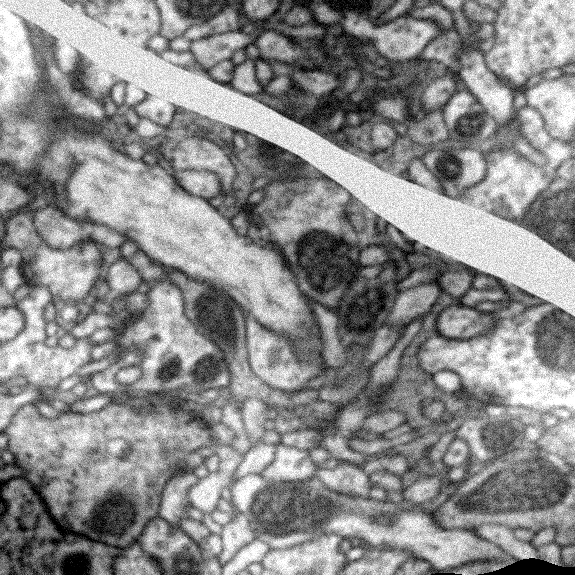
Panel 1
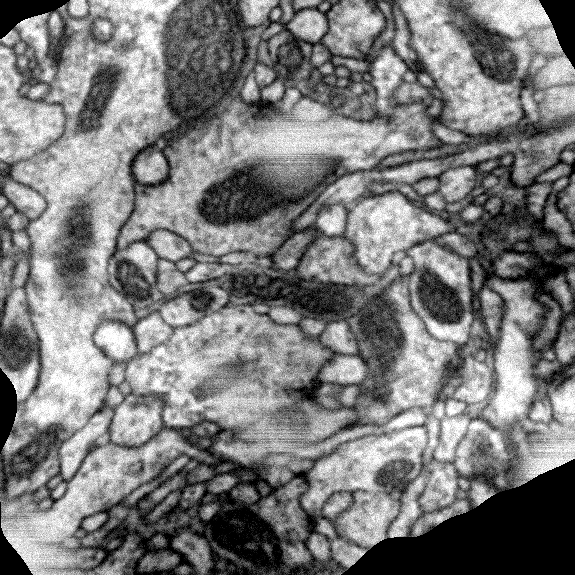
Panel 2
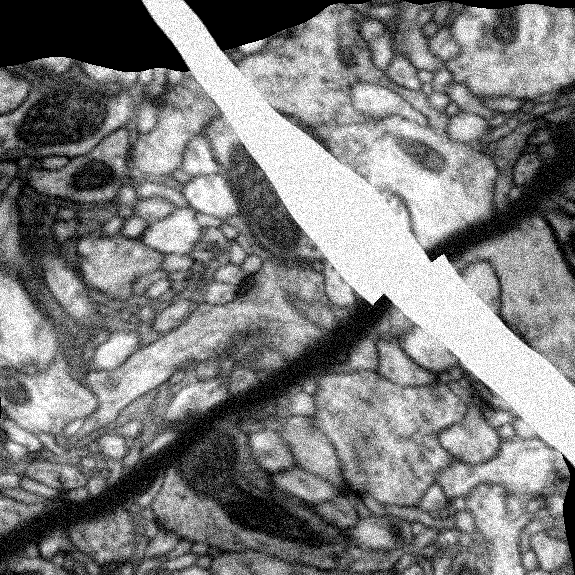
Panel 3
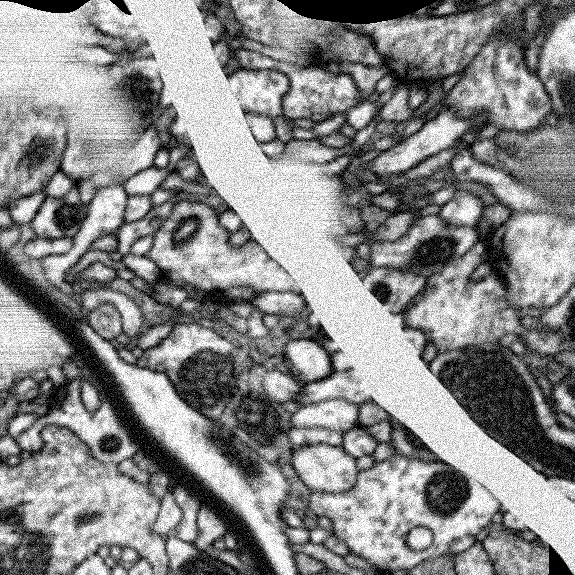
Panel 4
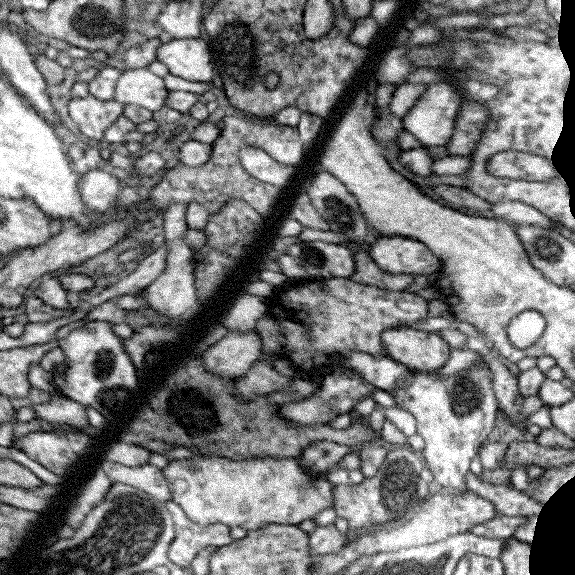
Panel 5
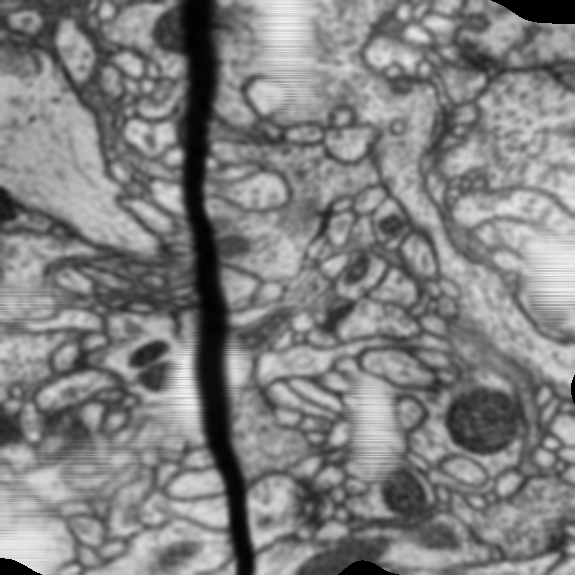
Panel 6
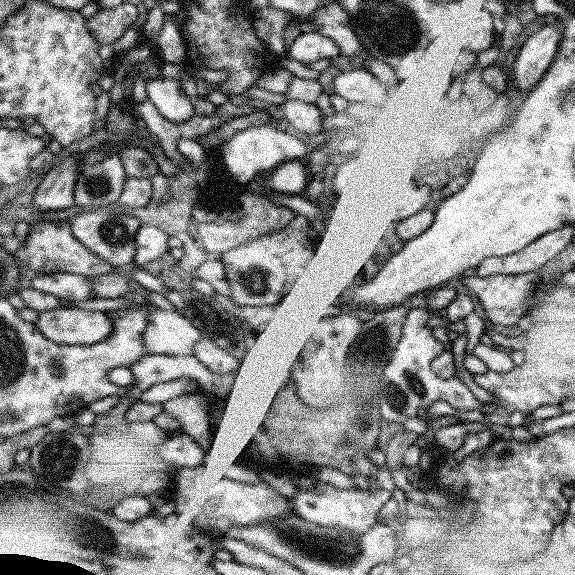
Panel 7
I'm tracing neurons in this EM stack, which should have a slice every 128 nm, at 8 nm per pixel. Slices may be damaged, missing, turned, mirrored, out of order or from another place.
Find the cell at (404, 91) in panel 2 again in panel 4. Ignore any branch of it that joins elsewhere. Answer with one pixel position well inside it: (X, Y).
(106, 320)

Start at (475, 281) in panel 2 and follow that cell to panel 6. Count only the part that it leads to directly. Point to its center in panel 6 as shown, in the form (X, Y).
(66, 361)

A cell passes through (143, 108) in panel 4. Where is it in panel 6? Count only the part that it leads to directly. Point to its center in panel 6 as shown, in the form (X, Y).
(173, 32)

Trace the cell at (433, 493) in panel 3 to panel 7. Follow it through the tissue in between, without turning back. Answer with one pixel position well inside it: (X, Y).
(144, 412)

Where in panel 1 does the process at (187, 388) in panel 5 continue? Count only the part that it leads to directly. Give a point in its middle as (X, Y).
(215, 315)

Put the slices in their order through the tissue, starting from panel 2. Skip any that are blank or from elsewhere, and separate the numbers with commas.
2, 3, 5, 6, 7, 1, 4

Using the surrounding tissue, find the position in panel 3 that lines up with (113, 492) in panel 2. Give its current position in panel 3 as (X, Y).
(530, 495)

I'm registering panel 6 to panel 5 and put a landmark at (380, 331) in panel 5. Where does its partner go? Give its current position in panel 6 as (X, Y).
(372, 352)

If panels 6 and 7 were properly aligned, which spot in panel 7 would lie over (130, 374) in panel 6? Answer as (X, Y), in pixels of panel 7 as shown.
(419, 403)

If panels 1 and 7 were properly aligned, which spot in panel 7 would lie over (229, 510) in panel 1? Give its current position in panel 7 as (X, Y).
(390, 552)

